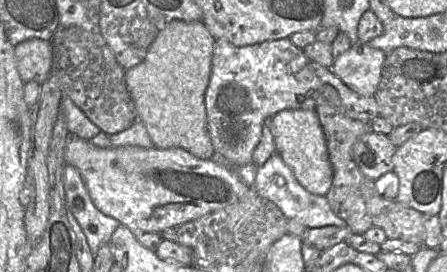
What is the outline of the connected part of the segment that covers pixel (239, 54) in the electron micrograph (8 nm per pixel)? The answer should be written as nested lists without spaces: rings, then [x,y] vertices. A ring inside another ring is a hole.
[[[217,39],[213,49],[210,81],[205,93],[207,130],[215,153],[222,154],[235,166],[251,163],[253,151],[261,138],[265,119],[287,109],[315,110],[318,89],[324,84],[329,84],[336,89],[350,118],[370,123],[379,116],[374,96],[363,96],[355,92],[330,68],[310,60],[290,39],[266,41],[243,47],[234,46],[225,39]]]

